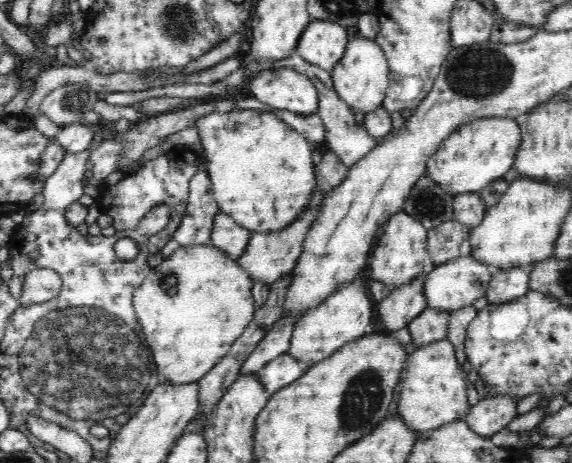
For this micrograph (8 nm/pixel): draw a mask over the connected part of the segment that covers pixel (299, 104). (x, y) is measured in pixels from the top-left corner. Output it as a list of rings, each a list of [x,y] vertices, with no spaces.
[[[290,68],[258,73],[249,85],[254,98],[274,109],[300,115],[318,110],[318,91],[313,82]]]

